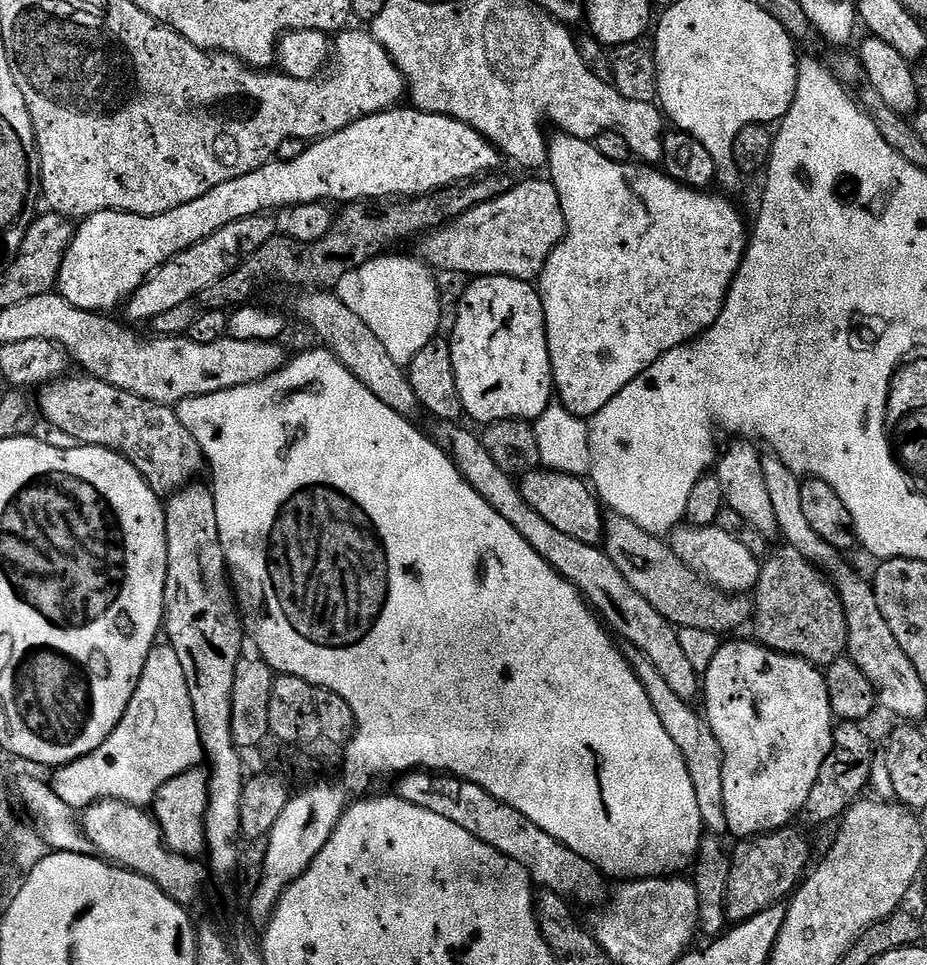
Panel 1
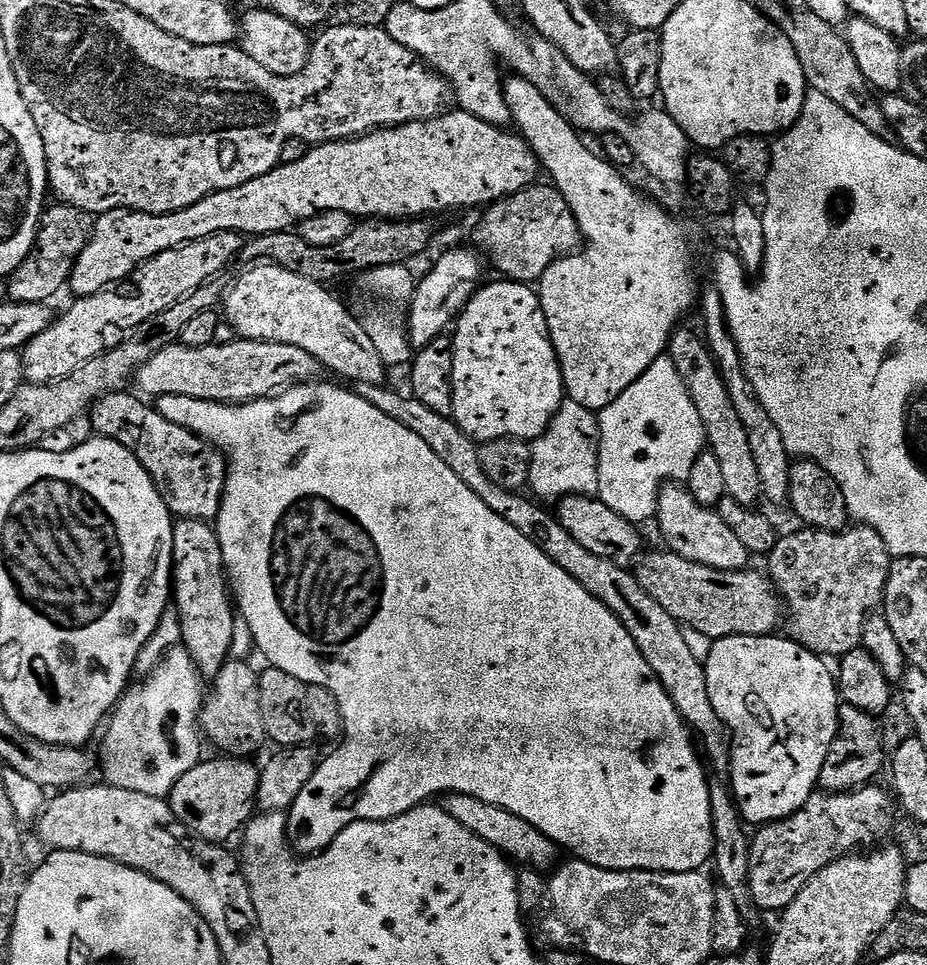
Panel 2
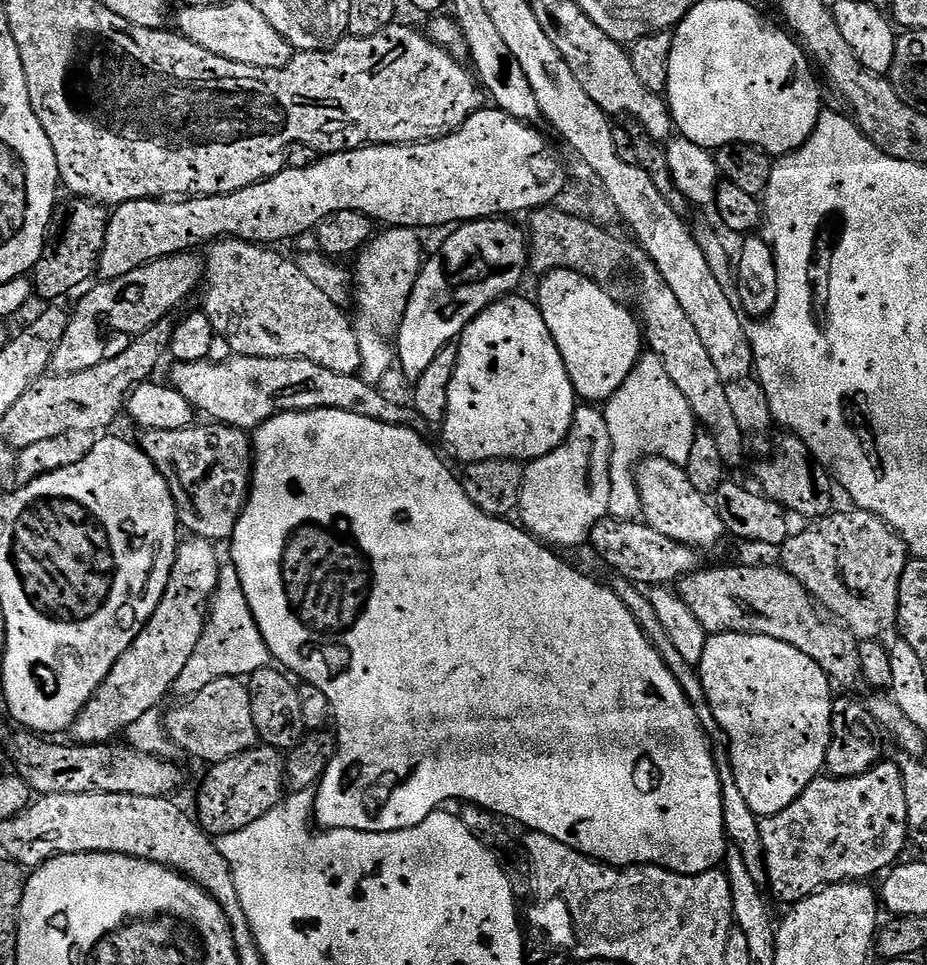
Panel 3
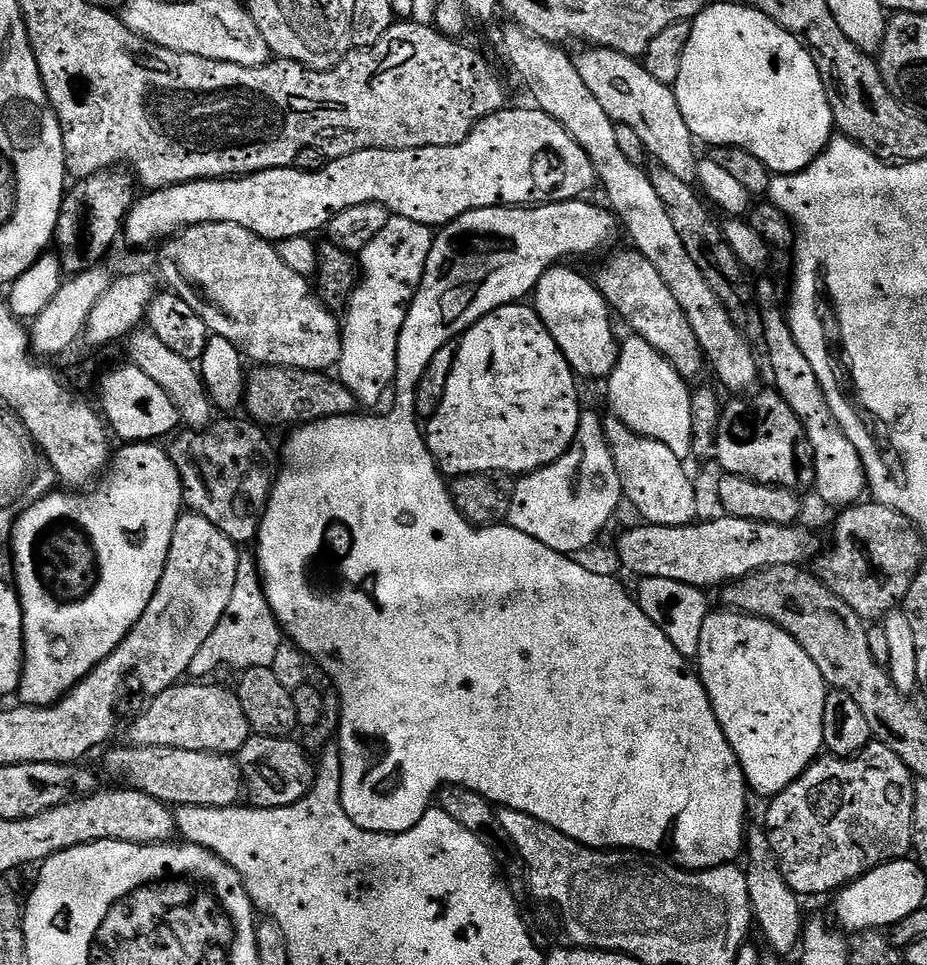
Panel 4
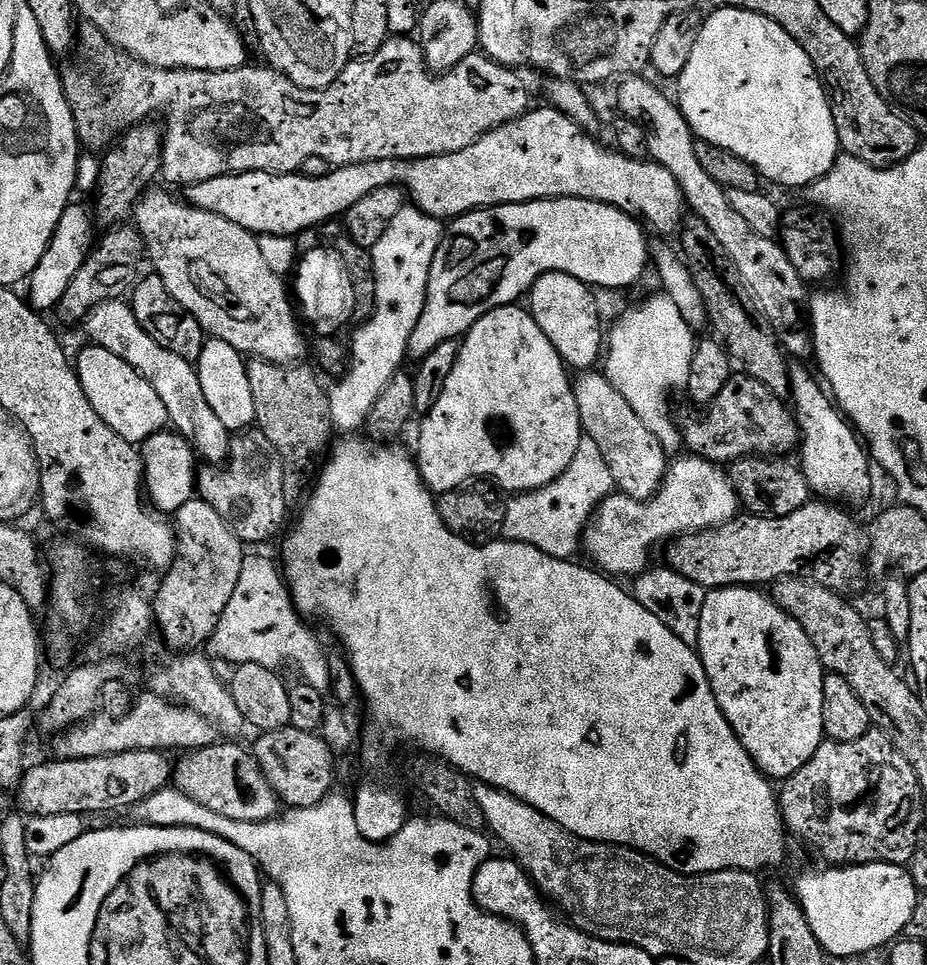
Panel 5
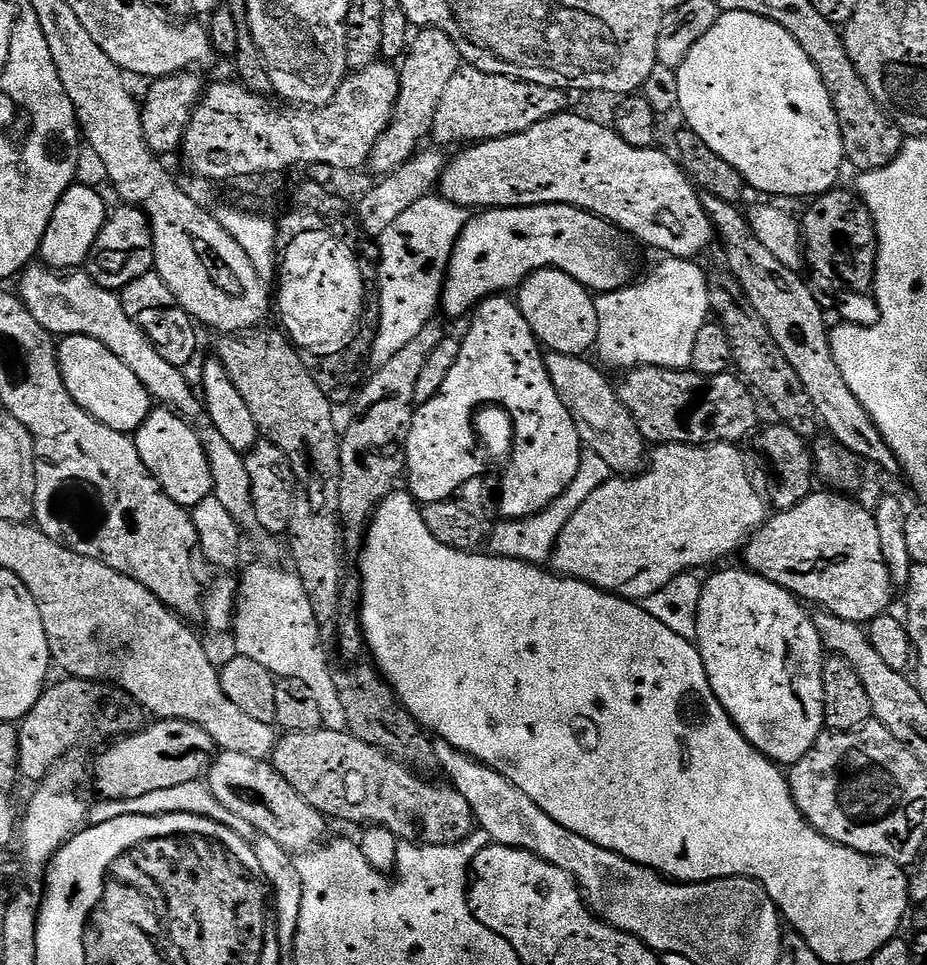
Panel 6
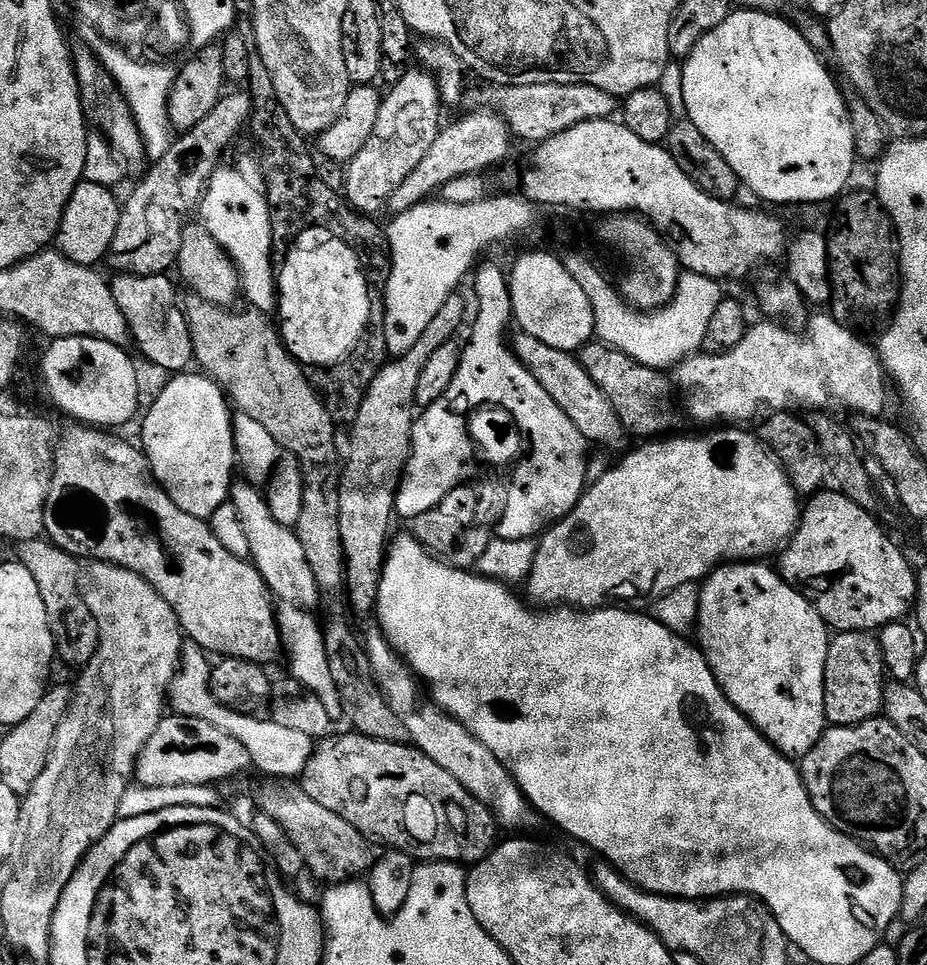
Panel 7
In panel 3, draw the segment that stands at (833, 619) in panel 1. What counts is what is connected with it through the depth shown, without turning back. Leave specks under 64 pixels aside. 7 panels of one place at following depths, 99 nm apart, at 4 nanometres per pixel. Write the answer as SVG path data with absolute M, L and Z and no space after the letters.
M833 511L819 520L809 523L801 532L793 531L785 544L779 545L779 563L806 590L825 613L833 612L839 623L856 635L857 641L875 640L896 623L896 607L900 604L900 578L910 559L904 539L882 518L869 512Z

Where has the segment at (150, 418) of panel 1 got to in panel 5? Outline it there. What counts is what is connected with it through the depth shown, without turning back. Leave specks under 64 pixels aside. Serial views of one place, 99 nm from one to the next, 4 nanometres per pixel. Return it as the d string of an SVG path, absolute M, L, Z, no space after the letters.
M259 430L237 435L228 445L226 463L201 467L196 486L199 499L214 506L222 522L226 522L226 526L230 526L233 534L245 545L264 544L285 531L284 519L288 516L290 502L284 489L284 462L278 450L274 450L270 438Z

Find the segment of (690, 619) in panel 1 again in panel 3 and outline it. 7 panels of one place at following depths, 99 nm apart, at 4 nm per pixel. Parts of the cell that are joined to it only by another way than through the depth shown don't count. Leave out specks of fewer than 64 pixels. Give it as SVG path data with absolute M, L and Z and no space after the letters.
M728 564L725 568L701 566L679 581L678 591L709 634L758 634L778 638L798 650L811 653L816 635L824 628L825 617L802 582L784 567L775 567L767 568L764 564Z

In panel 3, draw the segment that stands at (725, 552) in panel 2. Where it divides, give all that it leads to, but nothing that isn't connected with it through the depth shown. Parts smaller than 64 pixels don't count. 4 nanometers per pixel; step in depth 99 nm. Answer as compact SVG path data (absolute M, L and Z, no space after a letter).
M649 456L636 469L636 485L640 494L640 516L658 534L674 538L674 542L686 544L697 550L712 548L723 536L726 529L709 497L694 490L690 483L687 467L670 462L664 456Z

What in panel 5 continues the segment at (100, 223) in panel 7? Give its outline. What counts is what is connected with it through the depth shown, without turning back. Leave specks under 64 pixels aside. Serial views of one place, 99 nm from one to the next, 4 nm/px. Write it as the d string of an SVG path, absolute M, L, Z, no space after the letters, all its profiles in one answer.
M69 203L68 208L62 214L62 218L50 238L50 246L46 246L46 254L42 254L42 262L38 262L38 266L30 277L30 283L27 285L27 287L29 286L28 292L26 291L27 299L37 313L48 314L51 308L55 309L59 305L66 290L70 290L70 282L74 282L78 270L82 270L88 253L94 247L94 236L92 240L93 213L89 209L87 212L82 205L76 203Z

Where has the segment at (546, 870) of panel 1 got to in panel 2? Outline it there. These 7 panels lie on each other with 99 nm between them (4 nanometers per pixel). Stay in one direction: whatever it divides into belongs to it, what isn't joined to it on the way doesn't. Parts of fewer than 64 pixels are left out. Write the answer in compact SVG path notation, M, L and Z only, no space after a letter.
M453 792L443 797L442 807L446 814L450 814L450 818L454 818L454 822L462 822L466 830L470 830L490 846L500 849L505 857L511 858L517 865L520 863L522 864L520 866L548 870L557 863L557 844L546 834L542 834L538 826L530 826L526 818L518 818L518 814L510 814L510 810L502 810L502 806L490 806L490 802L482 802L482 798Z

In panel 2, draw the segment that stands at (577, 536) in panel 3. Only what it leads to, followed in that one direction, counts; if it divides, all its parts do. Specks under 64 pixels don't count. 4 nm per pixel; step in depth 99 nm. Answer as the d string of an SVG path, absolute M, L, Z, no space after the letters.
M565 399L550 426L537 440L531 441L531 445L532 461L527 487L532 488L533 497L558 502L563 496L597 495L600 457L600 421L597 413L586 406L578 406L578 402Z

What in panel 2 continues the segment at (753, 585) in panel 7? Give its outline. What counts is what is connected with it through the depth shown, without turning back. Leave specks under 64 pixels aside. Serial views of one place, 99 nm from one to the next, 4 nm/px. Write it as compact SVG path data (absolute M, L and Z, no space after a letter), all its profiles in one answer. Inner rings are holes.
M773 634L770 636L727 636L721 640L713 640L712 649L708 655L708 659L703 661L704 673L706 674L706 690L710 690L710 702L714 706L714 710L718 714L718 718L724 723L725 729L729 733L744 736L740 740L740 744L744 749L739 749L738 756L744 760L752 760L756 756L756 740L752 736L764 735L764 744L768 747L768 756L772 761L769 762L768 768L740 768L740 766L733 767L730 773L730 791L732 799L736 801L737 808L740 809L740 815L744 817L745 821L752 826L763 826L765 824L772 824L775 820L785 820L788 816L793 816L804 807L804 803L809 800L817 791L820 782L820 771L822 770L822 762L826 762L826 754L828 748L836 738L836 722L840 718L840 705L842 703L841 696L837 691L837 677L834 675L833 669L828 669L825 657L817 656L815 652L810 651L809 648L802 647L801 644L796 643L791 638L785 638L783 635ZM776 759L792 760L796 759L796 764L792 764L789 768L780 768L780 764Z

